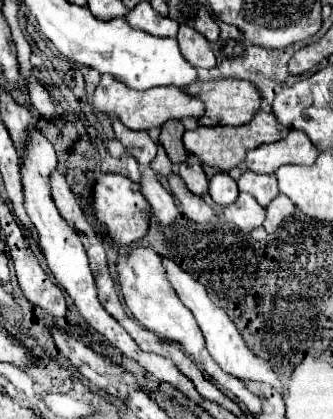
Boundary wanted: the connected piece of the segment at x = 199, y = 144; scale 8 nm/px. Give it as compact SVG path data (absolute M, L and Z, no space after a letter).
M259 110L251 122L241 124L241 126L213 126L213 128L199 126L197 130L185 132L183 134L183 144L191 154L195 154L201 160L201 164L207 164L207 166L219 168L223 172L229 172L231 168L235 168L243 162L247 150L257 148L259 144L265 144L265 142L281 140L281 138L287 136L287 132L289 130L283 128L271 112Z

